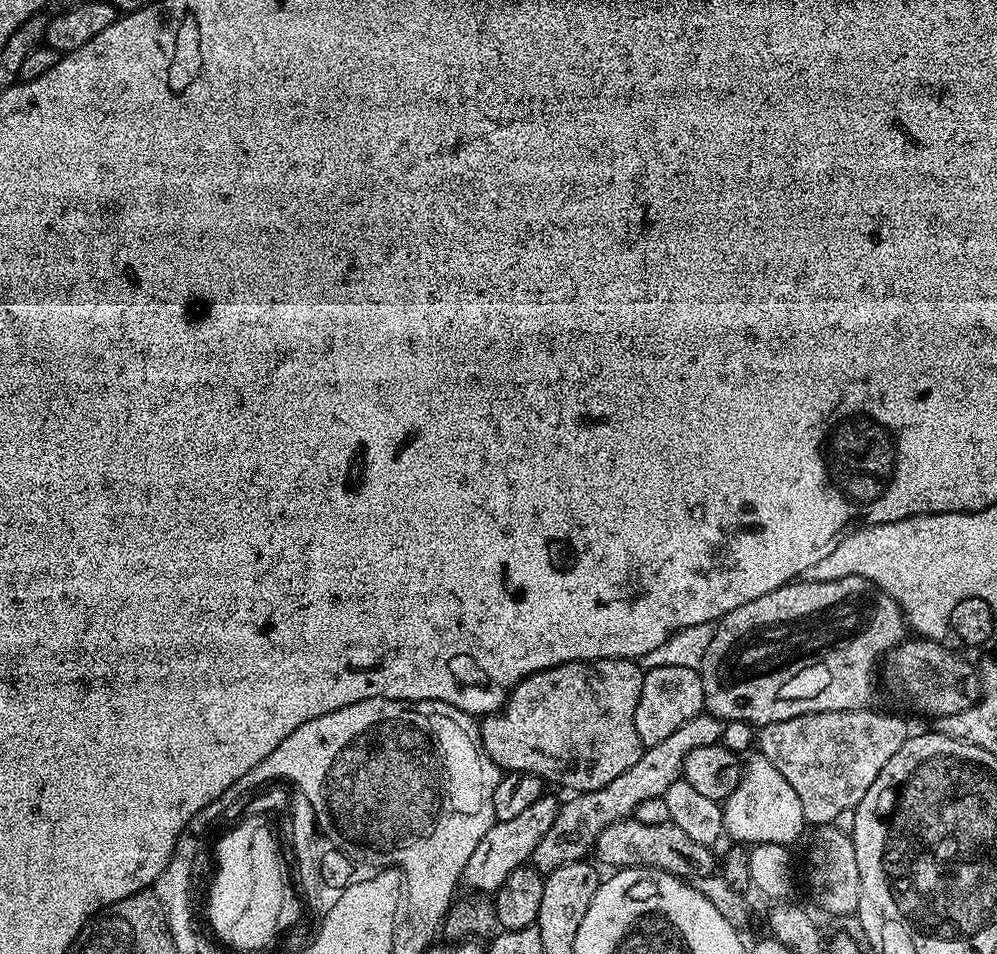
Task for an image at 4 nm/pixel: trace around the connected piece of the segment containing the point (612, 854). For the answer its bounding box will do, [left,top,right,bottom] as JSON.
[594,818,718,878]

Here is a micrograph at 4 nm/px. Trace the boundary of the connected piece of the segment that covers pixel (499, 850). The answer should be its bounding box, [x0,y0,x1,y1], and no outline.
[463,794,560,894]

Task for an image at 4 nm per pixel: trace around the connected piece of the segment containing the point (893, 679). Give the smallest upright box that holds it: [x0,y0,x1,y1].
[882,638,980,718]

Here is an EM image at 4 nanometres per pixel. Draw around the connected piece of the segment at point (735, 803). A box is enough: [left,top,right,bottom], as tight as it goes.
[722,754,806,846]

